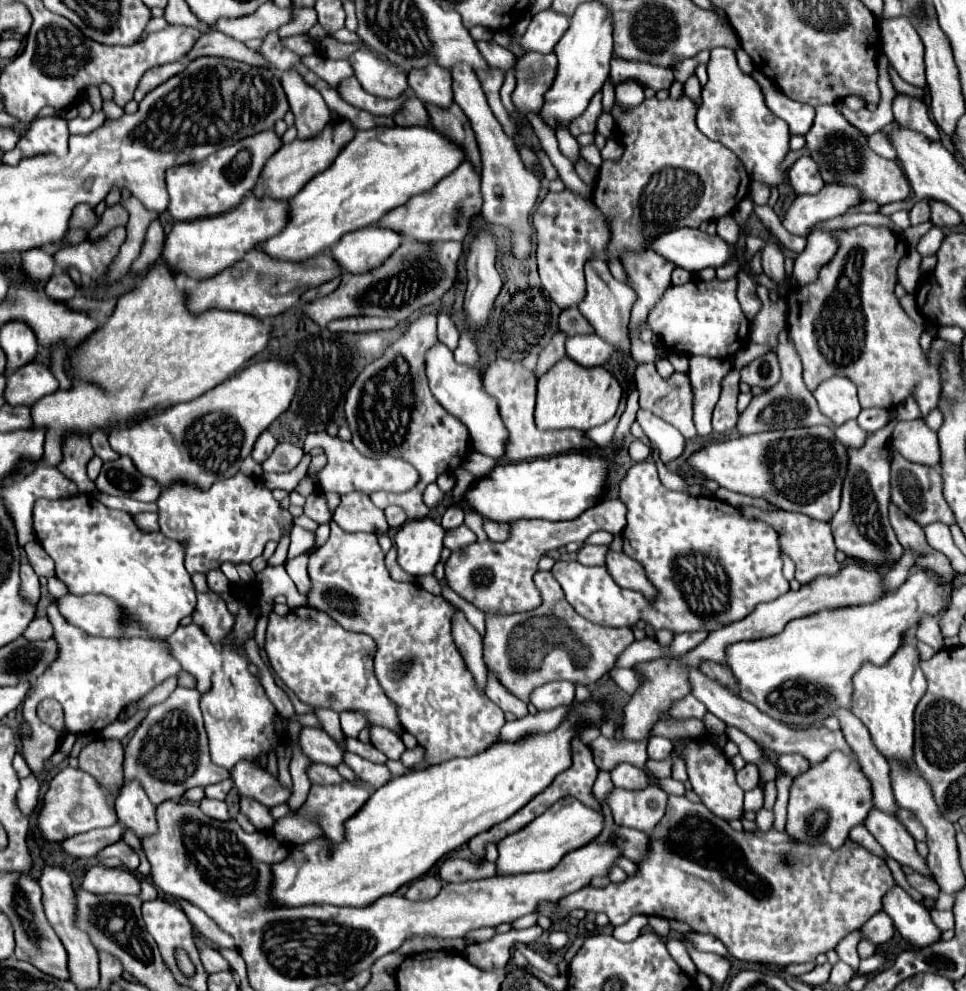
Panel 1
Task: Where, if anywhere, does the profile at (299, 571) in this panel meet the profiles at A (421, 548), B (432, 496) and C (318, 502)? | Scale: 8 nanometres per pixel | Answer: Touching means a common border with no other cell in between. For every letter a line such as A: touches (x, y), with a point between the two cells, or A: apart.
A: apart
B: apart
C: apart

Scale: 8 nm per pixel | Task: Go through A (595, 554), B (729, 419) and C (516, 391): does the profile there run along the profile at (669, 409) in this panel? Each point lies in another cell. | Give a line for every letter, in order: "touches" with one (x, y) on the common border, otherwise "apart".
A: apart
B: apart
C: apart

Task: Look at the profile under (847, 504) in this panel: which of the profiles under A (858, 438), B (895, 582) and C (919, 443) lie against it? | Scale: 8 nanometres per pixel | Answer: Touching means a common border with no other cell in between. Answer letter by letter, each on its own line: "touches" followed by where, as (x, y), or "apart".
A: touches (861, 446)
B: touches (896, 565)
C: touches (891, 434)

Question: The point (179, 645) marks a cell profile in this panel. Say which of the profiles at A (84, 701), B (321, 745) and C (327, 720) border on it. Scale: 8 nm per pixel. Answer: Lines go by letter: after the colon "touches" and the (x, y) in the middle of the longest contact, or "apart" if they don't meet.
A: touches (171, 654)
B: apart
C: apart

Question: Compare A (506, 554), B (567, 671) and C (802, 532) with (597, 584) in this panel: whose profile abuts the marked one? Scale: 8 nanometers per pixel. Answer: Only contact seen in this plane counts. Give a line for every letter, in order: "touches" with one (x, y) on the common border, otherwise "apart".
A: touches (626, 513)
B: touches (580, 614)
C: touches (766, 524)

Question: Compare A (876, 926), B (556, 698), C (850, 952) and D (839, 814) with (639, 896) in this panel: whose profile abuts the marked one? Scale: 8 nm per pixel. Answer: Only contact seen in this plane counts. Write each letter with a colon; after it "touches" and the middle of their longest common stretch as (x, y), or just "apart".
A: touches (868, 919)
B: apart
C: touches (845, 936)
D: touches (814, 843)

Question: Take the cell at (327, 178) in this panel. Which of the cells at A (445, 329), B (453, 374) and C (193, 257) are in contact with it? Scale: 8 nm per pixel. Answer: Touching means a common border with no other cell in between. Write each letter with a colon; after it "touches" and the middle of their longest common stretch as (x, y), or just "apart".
A: apart
B: apart
C: touches (282, 229)

